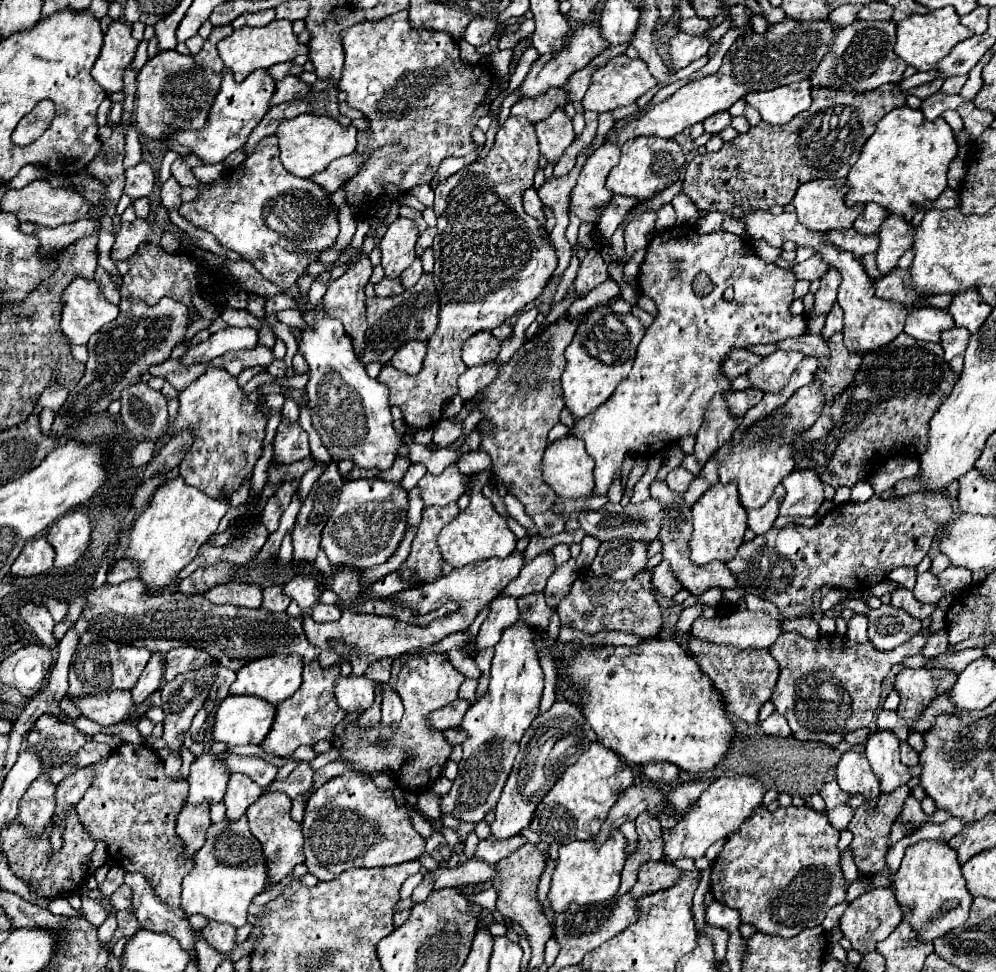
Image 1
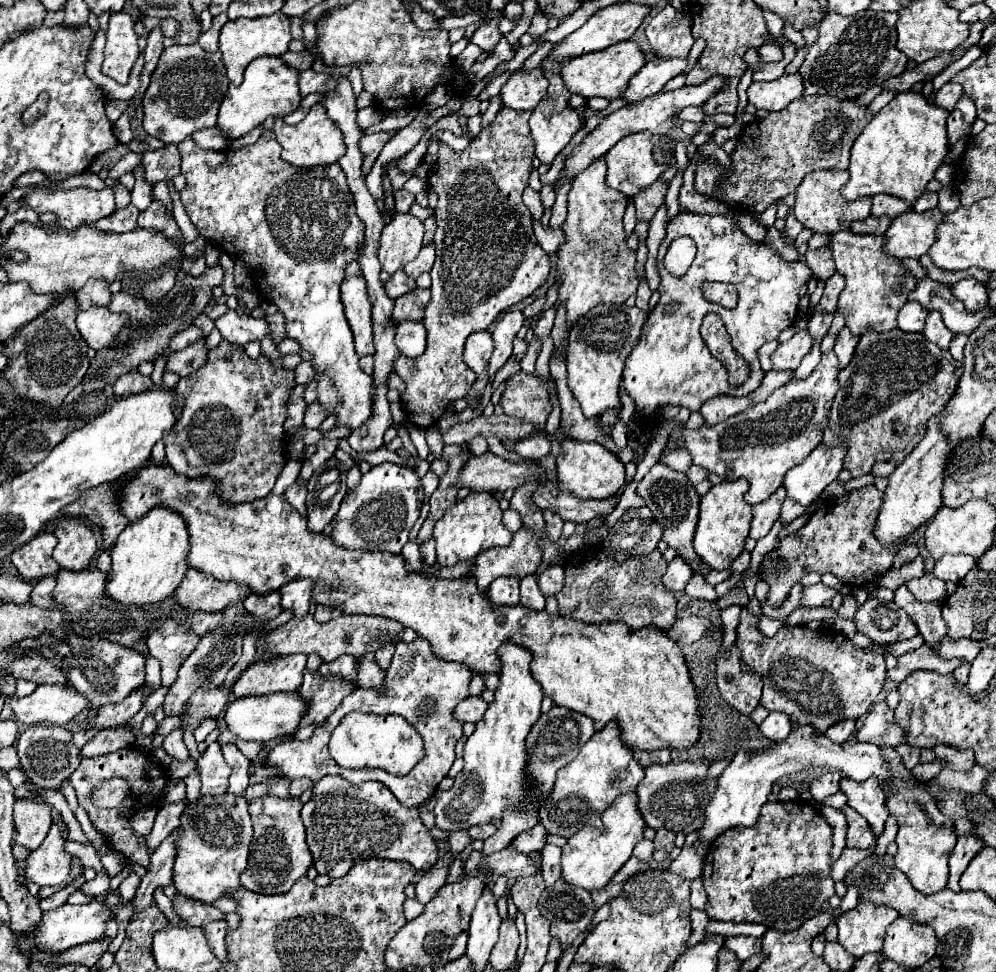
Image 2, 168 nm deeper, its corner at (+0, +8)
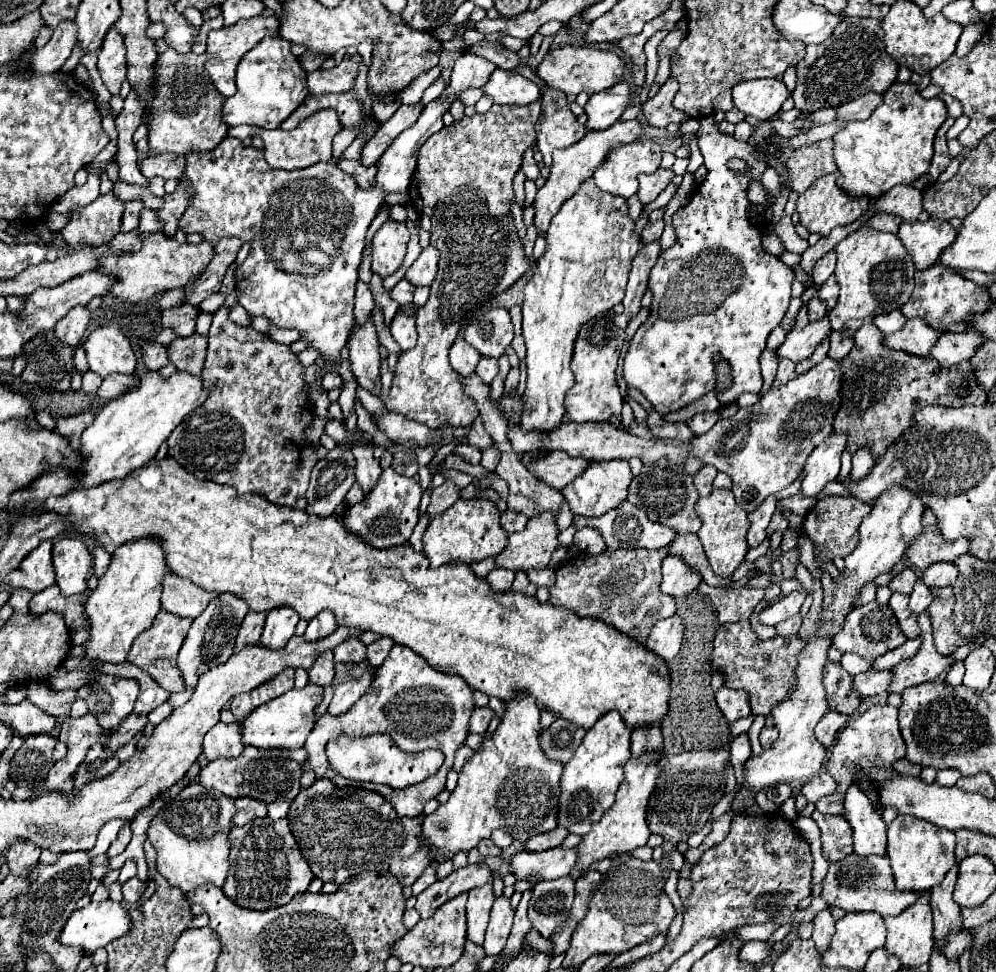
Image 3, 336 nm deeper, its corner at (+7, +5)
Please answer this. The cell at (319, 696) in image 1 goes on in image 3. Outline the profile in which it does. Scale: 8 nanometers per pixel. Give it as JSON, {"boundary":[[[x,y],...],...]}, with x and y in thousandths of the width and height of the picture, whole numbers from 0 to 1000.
{"boundary":[[[336,682],[336,699],[334,699],[334,721],[330,725],[332,736],[344,736],[358,723],[362,715],[370,709],[370,703],[374,703],[377,686],[366,682]]]}

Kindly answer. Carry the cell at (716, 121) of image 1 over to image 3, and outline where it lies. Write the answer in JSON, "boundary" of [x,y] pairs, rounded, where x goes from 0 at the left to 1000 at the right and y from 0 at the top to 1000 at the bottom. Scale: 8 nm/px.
{"boundary":[[[672,81],[662,92],[662,96],[644,110],[644,116],[646,116],[646,122],[648,122],[650,129],[654,129],[654,131],[670,131],[672,127],[686,127],[686,124],[692,122],[686,114],[680,114],[674,108],[674,103],[677,102],[677,97],[681,92],[681,85],[678,85],[676,81]]]}

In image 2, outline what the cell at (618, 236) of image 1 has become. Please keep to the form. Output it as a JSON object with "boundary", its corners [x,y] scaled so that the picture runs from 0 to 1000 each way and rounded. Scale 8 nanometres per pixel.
{"boundary":[[[633,204],[631,212],[629,212],[629,220],[627,220],[627,239],[629,239],[629,243],[635,241],[637,233],[639,233],[639,220],[637,220],[637,208]]]}

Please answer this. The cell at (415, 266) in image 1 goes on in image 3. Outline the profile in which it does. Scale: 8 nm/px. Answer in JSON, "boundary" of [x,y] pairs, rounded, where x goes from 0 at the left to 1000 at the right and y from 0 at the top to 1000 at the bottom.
{"boundary":[[[437,254],[425,256],[425,260],[417,266],[417,271],[411,275],[407,287],[415,293],[433,293],[439,283],[439,271],[441,271],[441,258]]]}

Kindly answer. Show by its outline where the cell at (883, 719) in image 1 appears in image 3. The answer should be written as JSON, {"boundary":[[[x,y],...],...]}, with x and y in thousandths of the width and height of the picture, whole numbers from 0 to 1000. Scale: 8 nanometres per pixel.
{"boundary":[[[879,725],[879,727],[870,729],[864,738],[860,738],[856,744],[852,744],[844,752],[840,764],[836,766],[828,791],[838,801],[840,812],[838,812],[836,818],[822,822],[818,826],[818,832],[822,836],[832,836],[832,838],[844,838],[846,841],[848,838],[846,824],[848,824],[850,810],[854,810],[854,808],[862,808],[864,810],[866,803],[864,803],[862,797],[870,795],[868,818],[872,820],[877,830],[881,830],[881,834],[887,834],[885,826],[881,826],[881,810],[885,810],[885,806],[889,806],[889,801],[893,801],[893,793],[897,791],[897,785],[901,781],[907,781],[907,779],[909,779],[909,762],[907,762],[905,752],[903,752],[901,729],[895,727],[895,725],[887,725],[887,727]]]}

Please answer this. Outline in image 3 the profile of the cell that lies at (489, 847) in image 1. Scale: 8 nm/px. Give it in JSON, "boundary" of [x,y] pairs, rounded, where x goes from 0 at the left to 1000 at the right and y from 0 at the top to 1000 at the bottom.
{"boundary":[[[559,851],[559,853],[555,853],[555,855],[551,855],[551,857],[533,861],[533,863],[527,867],[527,873],[529,873],[529,876],[547,876],[547,873],[561,871],[561,869],[567,865],[569,859],[571,859],[571,855],[569,855],[567,851],[565,851],[565,853]]]}

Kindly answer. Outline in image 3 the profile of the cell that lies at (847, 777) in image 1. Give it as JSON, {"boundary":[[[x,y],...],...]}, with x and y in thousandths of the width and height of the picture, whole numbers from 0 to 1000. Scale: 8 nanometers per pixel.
{"boundary":[[[860,808],[852,810],[848,818],[848,843],[856,853],[856,878],[868,880],[889,880],[891,859],[889,845],[874,830],[872,822],[862,814]]]}

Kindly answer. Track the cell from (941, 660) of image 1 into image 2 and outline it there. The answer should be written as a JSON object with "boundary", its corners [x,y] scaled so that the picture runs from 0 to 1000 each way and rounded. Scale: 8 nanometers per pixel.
{"boundary":[[[928,663],[922,669],[914,669],[908,675],[904,675],[902,685],[898,689],[892,689],[892,695],[898,702],[906,702],[918,689],[940,689],[944,693],[954,693],[962,683],[964,679],[944,679],[944,675],[936,671],[936,665]]]}

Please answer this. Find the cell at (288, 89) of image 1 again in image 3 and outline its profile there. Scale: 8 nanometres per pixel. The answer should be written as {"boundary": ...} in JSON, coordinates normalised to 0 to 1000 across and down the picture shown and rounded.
{"boundary":[[[352,61],[342,63],[338,69],[330,73],[314,73],[308,75],[308,87],[312,98],[328,98],[328,96],[346,96],[352,94],[356,79],[360,75],[360,67]]]}

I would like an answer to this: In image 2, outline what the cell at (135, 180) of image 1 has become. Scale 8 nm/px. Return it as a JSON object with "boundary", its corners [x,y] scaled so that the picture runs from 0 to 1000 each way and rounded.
{"boundary":[[[171,148],[163,154],[147,154],[143,158],[145,185],[149,189],[157,189],[163,185],[171,185],[181,177],[181,160],[177,148]]]}

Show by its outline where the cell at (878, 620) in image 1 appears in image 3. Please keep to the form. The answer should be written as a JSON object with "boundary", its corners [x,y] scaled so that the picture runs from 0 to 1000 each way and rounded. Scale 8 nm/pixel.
{"boundary":[[[874,618],[870,622],[858,624],[852,631],[846,649],[842,653],[838,653],[836,664],[838,664],[838,668],[842,672],[860,672],[860,674],[864,674],[870,680],[879,680],[881,676],[889,674],[891,670],[901,668],[909,659],[911,659],[911,655],[905,651],[903,641],[901,641],[897,629],[893,627],[893,622],[883,622],[881,618]]]}

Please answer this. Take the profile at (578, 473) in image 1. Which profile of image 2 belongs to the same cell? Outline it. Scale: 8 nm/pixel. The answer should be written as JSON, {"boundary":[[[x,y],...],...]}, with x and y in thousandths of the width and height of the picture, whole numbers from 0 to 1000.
{"boundary":[[[566,453],[562,467],[558,471],[560,500],[586,514],[590,512],[610,512],[620,506],[627,498],[627,477],[604,457],[586,453]]]}

